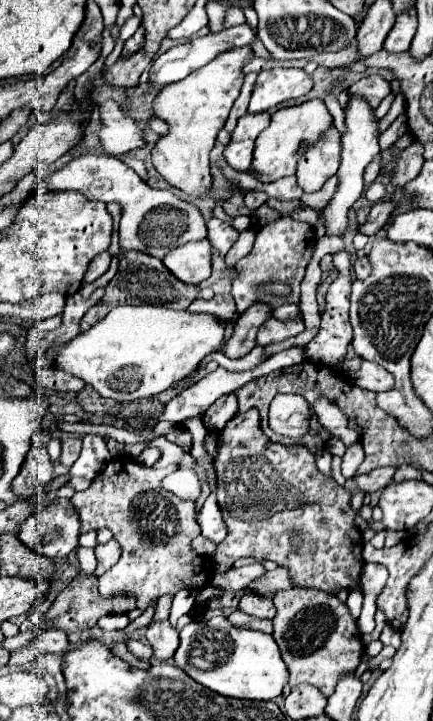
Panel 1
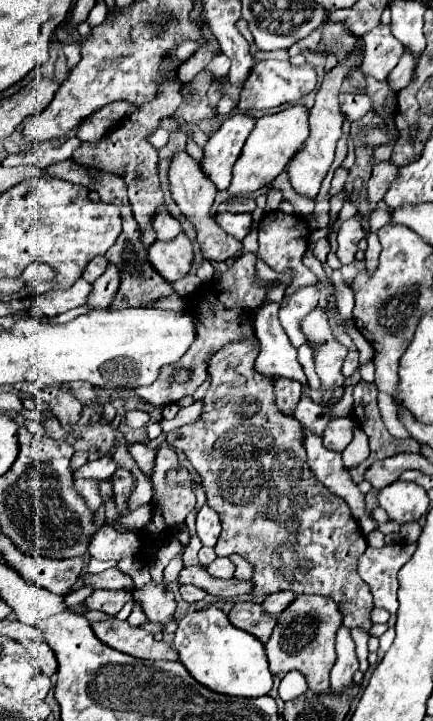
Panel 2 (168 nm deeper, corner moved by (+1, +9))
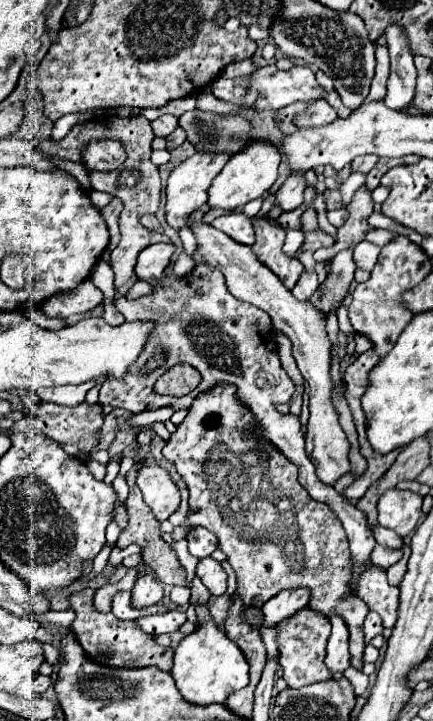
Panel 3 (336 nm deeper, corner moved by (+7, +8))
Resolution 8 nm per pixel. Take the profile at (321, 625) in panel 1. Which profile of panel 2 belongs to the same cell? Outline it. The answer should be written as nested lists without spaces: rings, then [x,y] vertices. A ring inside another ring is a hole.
[[[295,595],[295,601],[277,617],[277,625],[265,643],[271,673],[301,671],[313,693],[325,693],[329,689],[329,671],[335,663],[335,635],[343,625],[343,615],[339,613],[335,601],[323,595]]]

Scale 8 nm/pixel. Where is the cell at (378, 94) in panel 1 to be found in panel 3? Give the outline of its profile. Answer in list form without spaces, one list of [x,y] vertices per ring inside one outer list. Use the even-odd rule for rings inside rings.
[[[317,100],[317,102],[309,104],[309,108],[303,114],[295,114],[293,124],[297,128],[311,128],[311,126],[331,124],[333,120],[337,120],[335,110],[325,100]]]

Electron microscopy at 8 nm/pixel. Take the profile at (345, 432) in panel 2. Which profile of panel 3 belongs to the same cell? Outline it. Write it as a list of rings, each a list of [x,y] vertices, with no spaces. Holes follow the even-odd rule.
[[[199,210],[193,212],[193,216],[189,216],[193,226],[193,234],[197,238],[197,252],[199,256],[209,262],[209,266],[217,268],[223,272],[225,276],[225,284],[227,290],[243,300],[249,302],[261,310],[265,310],[271,316],[273,328],[281,330],[291,342],[293,342],[293,356],[297,360],[297,366],[303,374],[303,378],[307,380],[309,386],[309,410],[311,410],[311,418],[307,424],[307,438],[305,438],[305,450],[309,460],[315,464],[315,472],[317,478],[321,482],[325,482],[327,486],[335,486],[335,482],[347,474],[349,466],[349,440],[343,432],[343,428],[339,426],[339,416],[333,408],[331,402],[331,394],[333,394],[333,380],[329,374],[329,362],[331,362],[331,342],[327,338],[325,332],[325,320],[319,314],[319,310],[309,304],[309,302],[297,302],[293,298],[293,294],[281,284],[281,280],[263,264],[257,260],[257,256],[253,254],[251,246],[243,246],[239,242],[235,242],[233,238],[225,236],[223,232],[215,230],[213,226],[201,222],[203,214]]]

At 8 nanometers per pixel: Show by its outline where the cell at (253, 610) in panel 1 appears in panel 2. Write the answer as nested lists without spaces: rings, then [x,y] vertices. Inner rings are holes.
[[[279,591],[279,593],[267,595],[265,601],[261,603],[261,607],[263,607],[263,611],[267,611],[271,615],[279,615],[293,599],[295,599],[295,593],[291,593],[291,591]]]

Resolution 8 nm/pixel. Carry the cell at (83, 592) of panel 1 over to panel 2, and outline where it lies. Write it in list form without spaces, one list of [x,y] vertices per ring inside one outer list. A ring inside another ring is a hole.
[[[111,567],[103,573],[97,575],[83,575],[83,585],[91,585],[93,589],[125,589],[125,591],[133,591],[135,583],[133,579],[119,571],[119,567]]]

